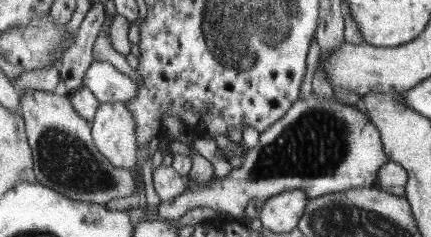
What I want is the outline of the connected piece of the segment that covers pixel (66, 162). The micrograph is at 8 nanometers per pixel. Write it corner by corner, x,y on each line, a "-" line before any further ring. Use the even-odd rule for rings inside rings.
27,88
21,92
20,108
28,129
33,159
36,160
38,183
61,192
73,201
108,206
136,193
131,171
112,167
113,163
100,155
92,139
90,122
75,111
68,94

